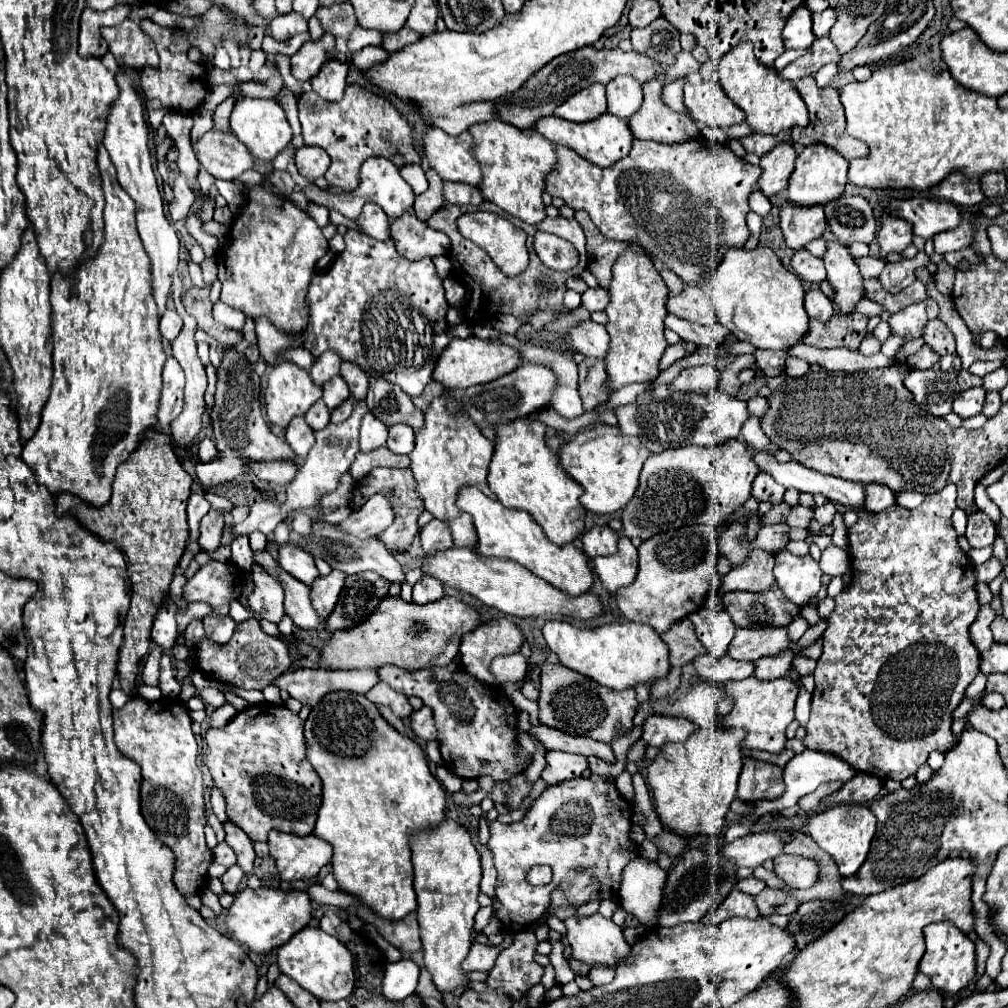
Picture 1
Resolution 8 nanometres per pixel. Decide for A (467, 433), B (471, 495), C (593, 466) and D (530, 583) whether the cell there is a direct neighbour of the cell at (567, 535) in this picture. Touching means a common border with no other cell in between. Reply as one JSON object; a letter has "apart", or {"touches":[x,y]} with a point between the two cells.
{"A":{"touches":[488,471]},"B":{"touches":[534,520]},"C":{"touches":[573,481]},"D":"apart"}

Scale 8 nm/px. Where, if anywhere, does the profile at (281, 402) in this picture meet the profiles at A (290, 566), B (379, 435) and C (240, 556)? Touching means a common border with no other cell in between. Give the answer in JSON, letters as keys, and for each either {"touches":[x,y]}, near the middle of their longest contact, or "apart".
{"A":"apart","B":"apart","C":"apart"}

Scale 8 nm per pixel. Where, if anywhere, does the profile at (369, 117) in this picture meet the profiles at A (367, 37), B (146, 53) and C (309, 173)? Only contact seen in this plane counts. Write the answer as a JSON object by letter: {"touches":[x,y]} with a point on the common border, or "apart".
{"A":"apart","B":"apart","C":{"touches":[325,151]}}

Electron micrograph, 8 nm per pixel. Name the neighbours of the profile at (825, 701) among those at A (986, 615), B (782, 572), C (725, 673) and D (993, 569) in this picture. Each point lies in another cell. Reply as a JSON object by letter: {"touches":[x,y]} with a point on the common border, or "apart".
{"A":{"touches":[970,633]},"B":"apart","C":"apart","D":{"touches":[975,574]}}

